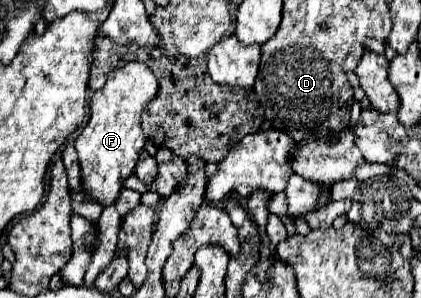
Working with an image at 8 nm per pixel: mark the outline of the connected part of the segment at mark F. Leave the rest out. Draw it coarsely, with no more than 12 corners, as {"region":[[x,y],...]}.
{"region":[[141,62],[113,70],[77,136],[83,188],[115,204],[147,142],[159,84]]}

